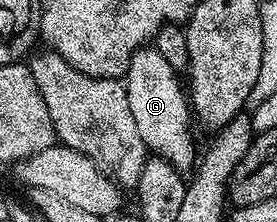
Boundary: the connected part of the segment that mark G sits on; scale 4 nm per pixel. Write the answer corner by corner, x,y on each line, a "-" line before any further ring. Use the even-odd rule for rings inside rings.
146,46
133,54
125,75
124,86
126,96
129,97
133,120
136,121
137,132
140,133
148,151
173,164
180,172
187,172
196,165
197,150
195,154
190,101
179,78
178,71
171,68
155,47

